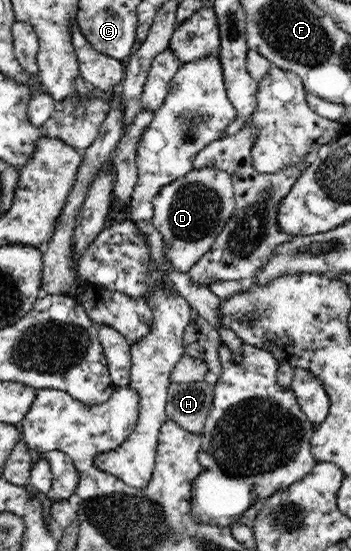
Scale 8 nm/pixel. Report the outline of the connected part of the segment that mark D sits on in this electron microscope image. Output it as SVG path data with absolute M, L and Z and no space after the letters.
M218 168L193 169L188 175L160 189L153 199L151 221L164 238L164 259L172 265L172 269L188 273L200 257L209 252L215 244L234 208L232 178Z

